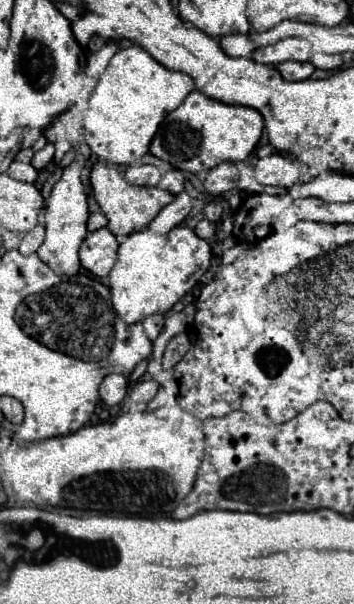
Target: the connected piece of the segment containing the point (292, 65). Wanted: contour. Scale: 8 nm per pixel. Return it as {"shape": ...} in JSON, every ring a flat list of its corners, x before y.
{"shape":[[285,61,285,63,277,65,277,69,283,75,283,79,289,79,289,81,309,79,311,73,315,71,315,67,311,63,299,63,299,61]]}

